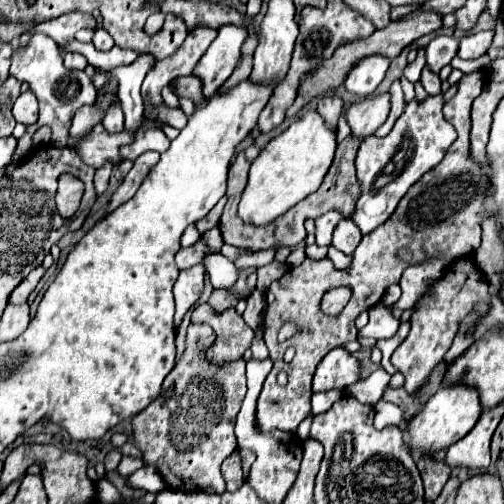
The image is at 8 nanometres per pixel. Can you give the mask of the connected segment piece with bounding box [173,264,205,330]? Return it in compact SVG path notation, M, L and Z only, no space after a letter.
M197 264L193 268L181 270L173 294L175 294L175 302L177 302L177 312L175 312L175 330L179 328L185 312L199 300L201 292L203 292L203 276L205 276L205 266Z

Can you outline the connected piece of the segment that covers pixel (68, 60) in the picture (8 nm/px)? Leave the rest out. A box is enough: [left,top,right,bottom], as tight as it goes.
[63,54,87,70]

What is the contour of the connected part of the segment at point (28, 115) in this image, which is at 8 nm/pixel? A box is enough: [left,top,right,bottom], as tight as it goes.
[13,90,37,126]

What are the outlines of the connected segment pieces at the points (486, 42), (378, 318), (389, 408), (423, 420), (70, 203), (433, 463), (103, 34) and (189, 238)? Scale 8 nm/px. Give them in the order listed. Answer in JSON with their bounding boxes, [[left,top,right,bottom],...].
[[459,32,493,60],[359,302,399,338],[373,400,403,430],[409,384,481,458],[55,174,84,218],[417,456,451,500],[93,28,115,50],[181,225,201,248]]

